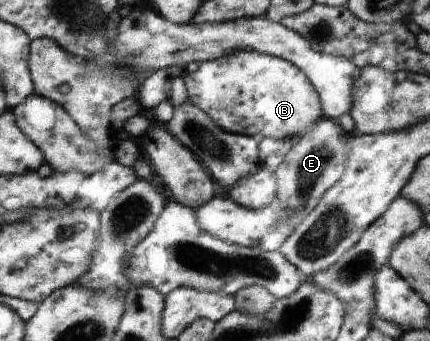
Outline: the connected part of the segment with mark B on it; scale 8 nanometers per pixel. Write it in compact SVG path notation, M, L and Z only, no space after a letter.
M237 51L218 61L200 63L194 73L187 72L187 99L201 106L222 129L242 135L272 137L295 142L296 135L310 123L316 125L322 115L313 82L293 62L257 51Z

